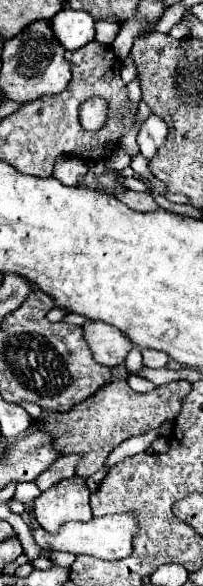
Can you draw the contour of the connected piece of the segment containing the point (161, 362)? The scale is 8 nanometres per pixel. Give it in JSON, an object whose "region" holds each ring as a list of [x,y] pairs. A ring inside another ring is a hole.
{"region":[[[140,349],[140,351],[142,351],[142,357],[144,357],[144,365],[152,367],[152,369],[166,367],[166,363],[170,359],[164,351],[154,351],[154,349]]]}

